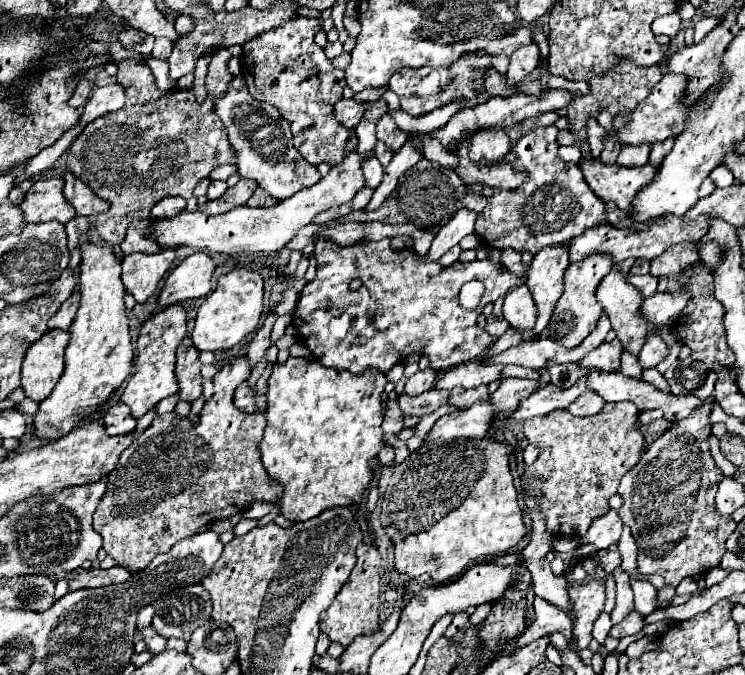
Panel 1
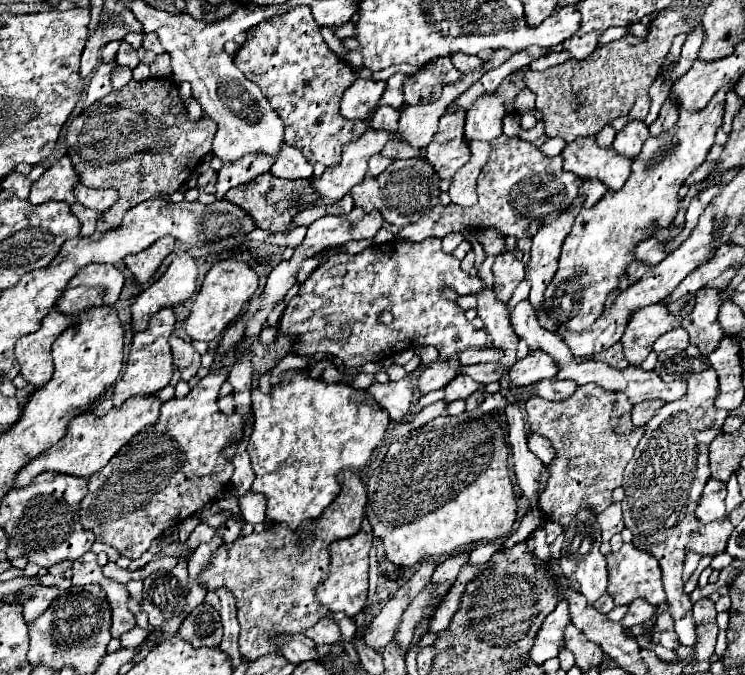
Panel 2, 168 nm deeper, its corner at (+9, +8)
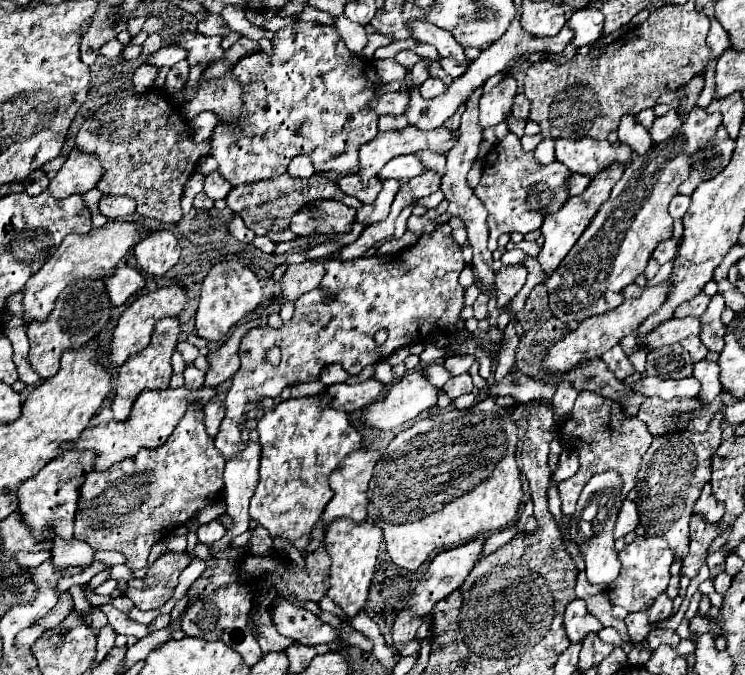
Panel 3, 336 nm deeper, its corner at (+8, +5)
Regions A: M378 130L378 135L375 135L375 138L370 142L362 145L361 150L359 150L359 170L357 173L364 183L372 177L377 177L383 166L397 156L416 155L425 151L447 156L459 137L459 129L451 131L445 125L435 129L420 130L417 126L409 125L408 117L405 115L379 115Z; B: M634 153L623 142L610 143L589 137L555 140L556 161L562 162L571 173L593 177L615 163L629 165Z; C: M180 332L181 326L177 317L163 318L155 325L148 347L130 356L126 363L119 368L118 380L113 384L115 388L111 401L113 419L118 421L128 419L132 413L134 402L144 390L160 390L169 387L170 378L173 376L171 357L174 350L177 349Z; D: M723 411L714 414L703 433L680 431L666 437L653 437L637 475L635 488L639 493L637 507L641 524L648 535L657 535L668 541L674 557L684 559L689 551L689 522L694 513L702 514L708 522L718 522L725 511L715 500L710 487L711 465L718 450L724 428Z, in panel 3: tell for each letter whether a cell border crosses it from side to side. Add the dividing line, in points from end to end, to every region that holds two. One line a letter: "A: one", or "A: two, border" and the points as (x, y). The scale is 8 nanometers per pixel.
A: two, border (408, 125), (402, 129), (389, 129), (379, 132)
B: one
C: one
D: two, border (708, 483), (701, 488), (699, 495), (693, 503), (693, 510), (695, 512)

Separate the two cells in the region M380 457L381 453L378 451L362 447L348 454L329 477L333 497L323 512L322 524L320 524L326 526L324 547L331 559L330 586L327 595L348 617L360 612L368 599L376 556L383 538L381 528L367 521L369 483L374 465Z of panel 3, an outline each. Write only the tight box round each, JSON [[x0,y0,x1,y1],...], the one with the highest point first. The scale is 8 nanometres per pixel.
[[322,447,381,526],[324,518,383,616]]

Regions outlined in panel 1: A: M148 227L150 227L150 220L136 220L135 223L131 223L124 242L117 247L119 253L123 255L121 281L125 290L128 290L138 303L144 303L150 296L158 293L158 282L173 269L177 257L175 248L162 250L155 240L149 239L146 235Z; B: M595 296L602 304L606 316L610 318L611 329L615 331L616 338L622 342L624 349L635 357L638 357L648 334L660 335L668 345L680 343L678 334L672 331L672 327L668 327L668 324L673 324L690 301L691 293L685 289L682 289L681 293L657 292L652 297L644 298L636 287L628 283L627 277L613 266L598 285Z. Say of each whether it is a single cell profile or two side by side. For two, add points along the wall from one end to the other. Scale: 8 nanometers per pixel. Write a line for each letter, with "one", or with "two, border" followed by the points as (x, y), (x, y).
A: two, border (162, 250), (150, 254), (136, 251), (123, 256)
B: two, border (645, 298), (641, 302), (641, 314), (649, 322), (667, 325)

